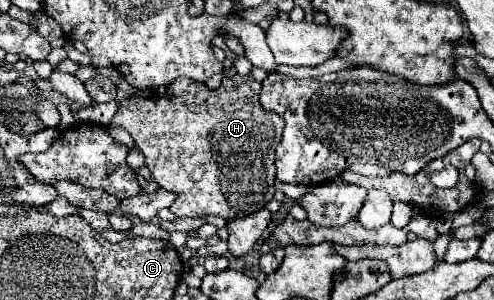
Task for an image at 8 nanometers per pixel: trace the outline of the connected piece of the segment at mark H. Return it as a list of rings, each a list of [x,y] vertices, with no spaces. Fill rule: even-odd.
[[[179,77],[169,85],[171,97],[125,97],[119,101],[119,109],[111,119],[111,127],[123,127],[129,131],[137,147],[147,157],[147,167],[155,181],[161,187],[177,193],[177,201],[169,207],[177,217],[219,215],[227,221],[235,217],[247,217],[263,209],[265,203],[273,199],[273,161],[283,133],[281,117],[277,117],[277,113],[267,113],[259,105],[259,91],[261,83],[253,77],[225,77],[219,89],[209,89],[203,83]]]

